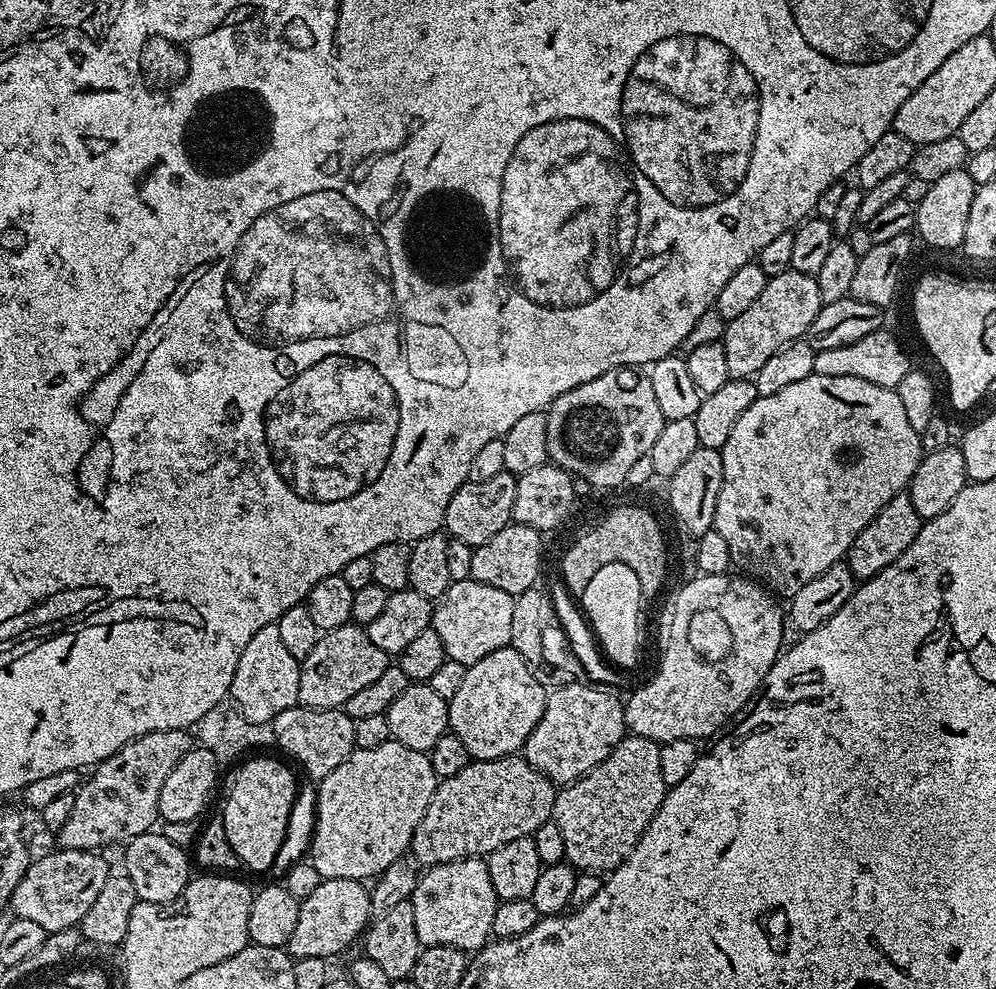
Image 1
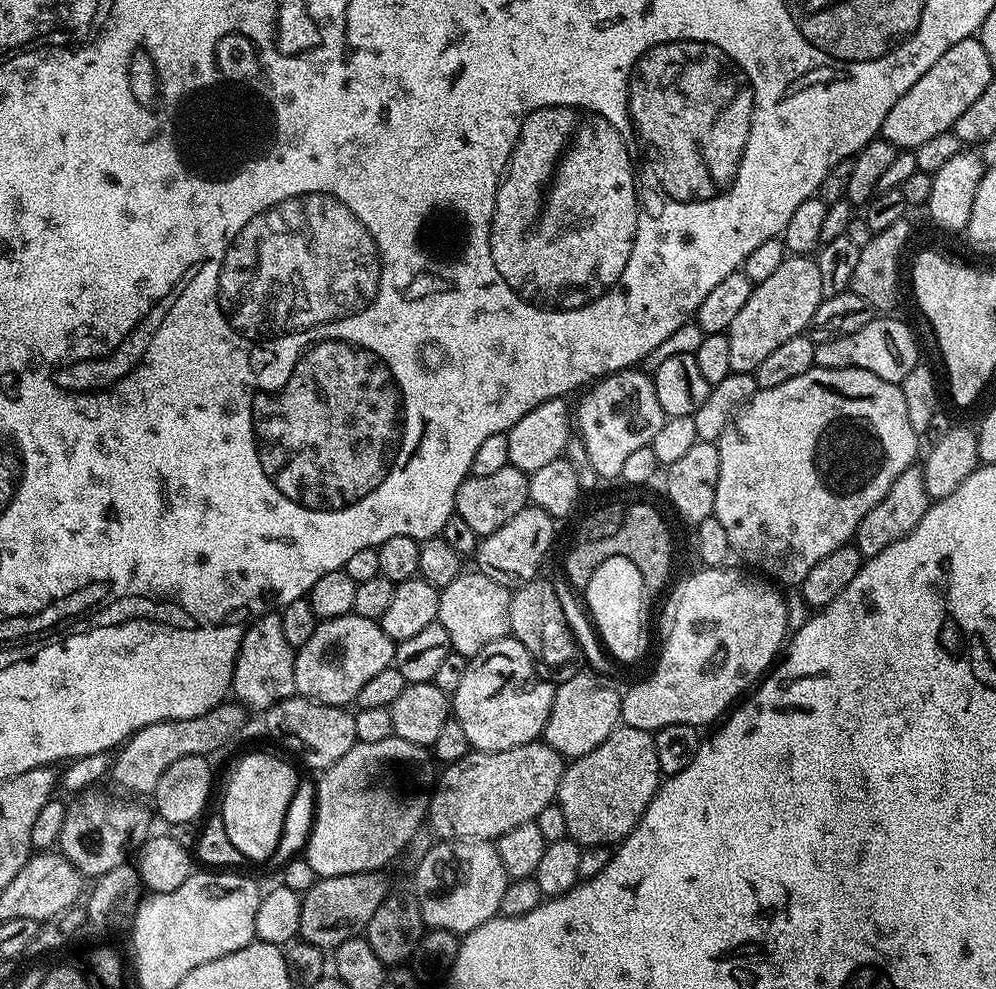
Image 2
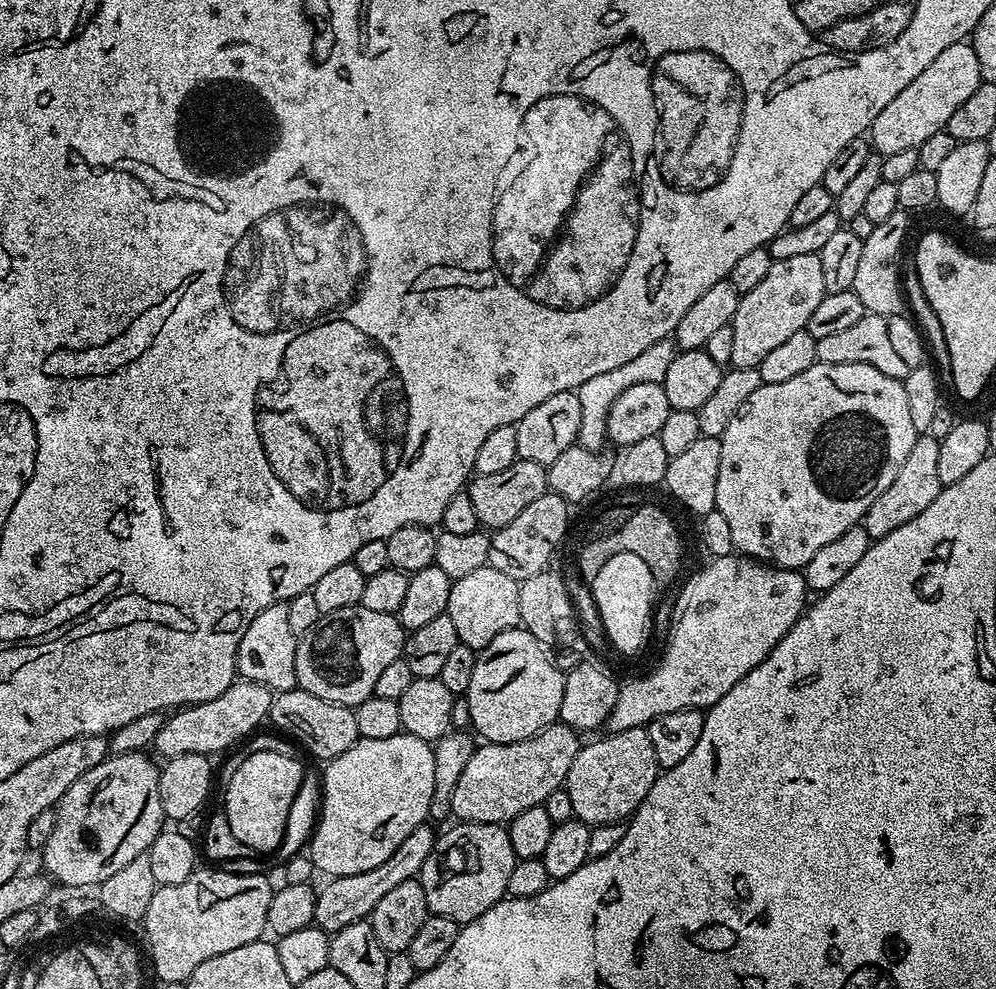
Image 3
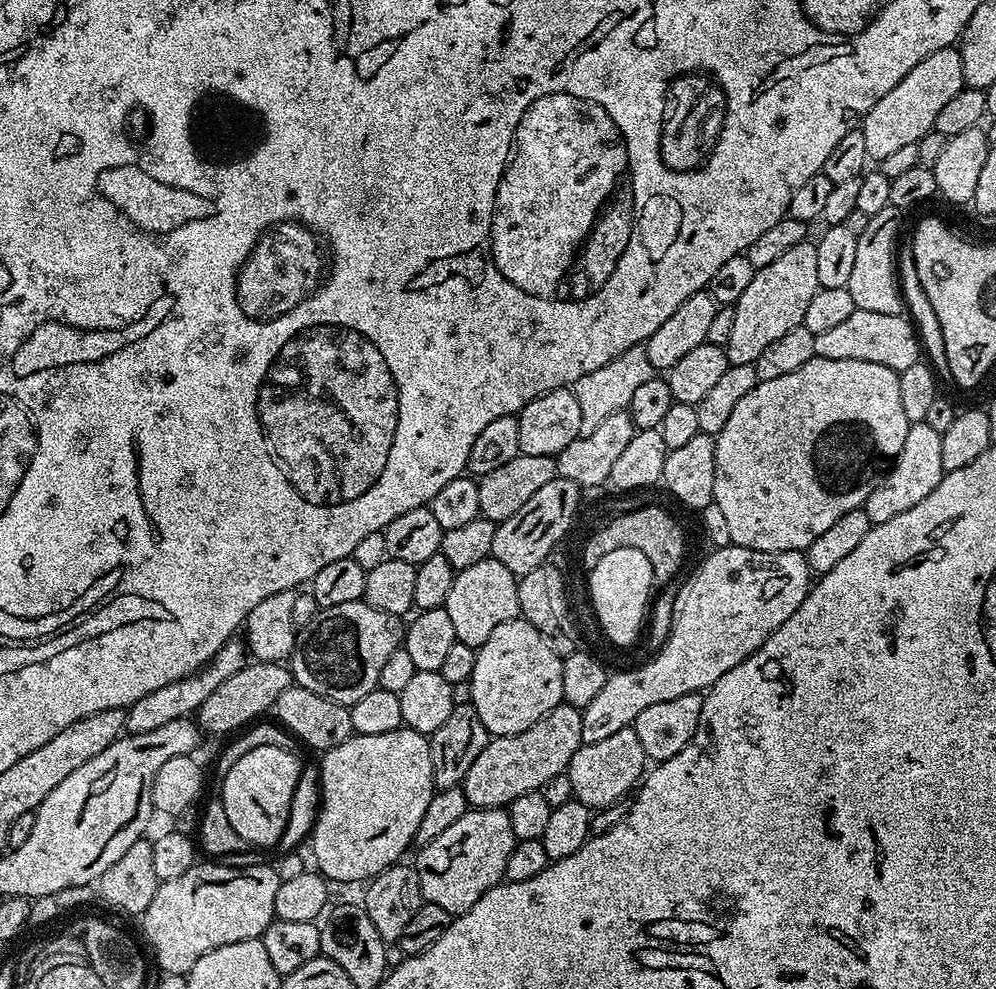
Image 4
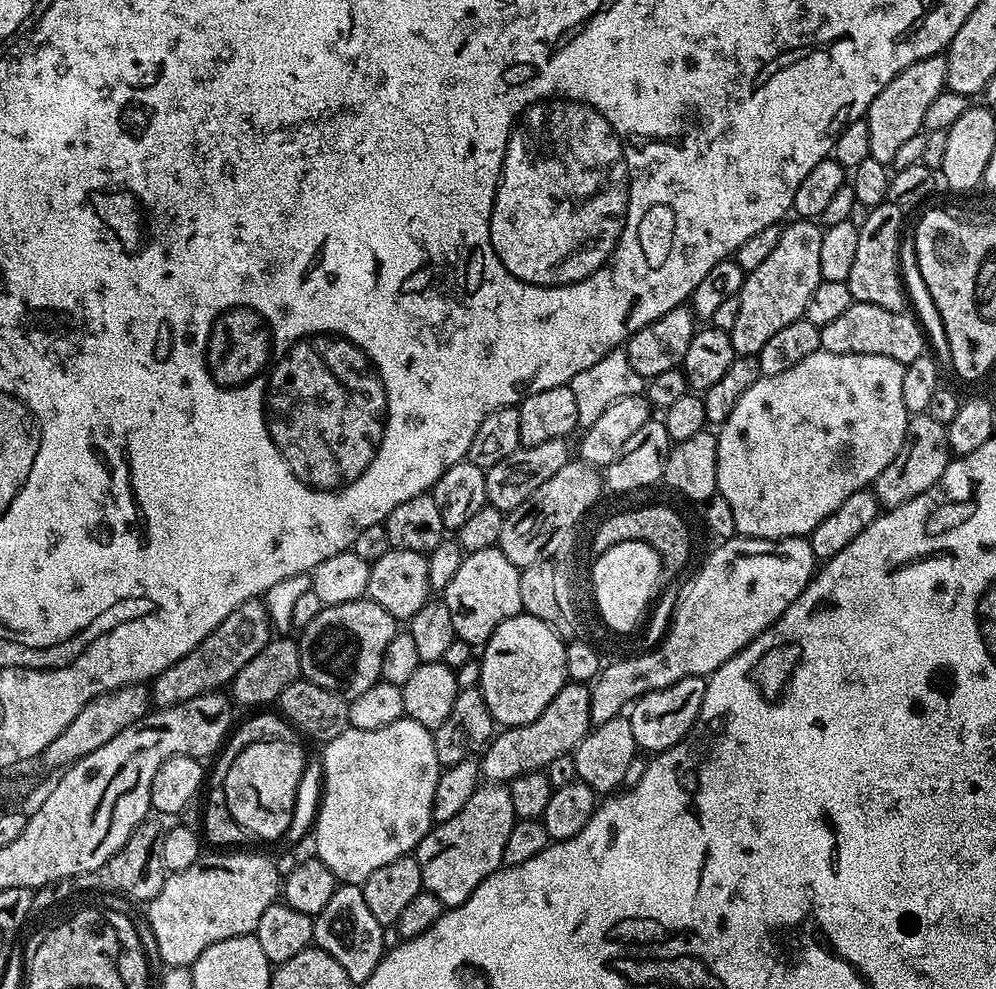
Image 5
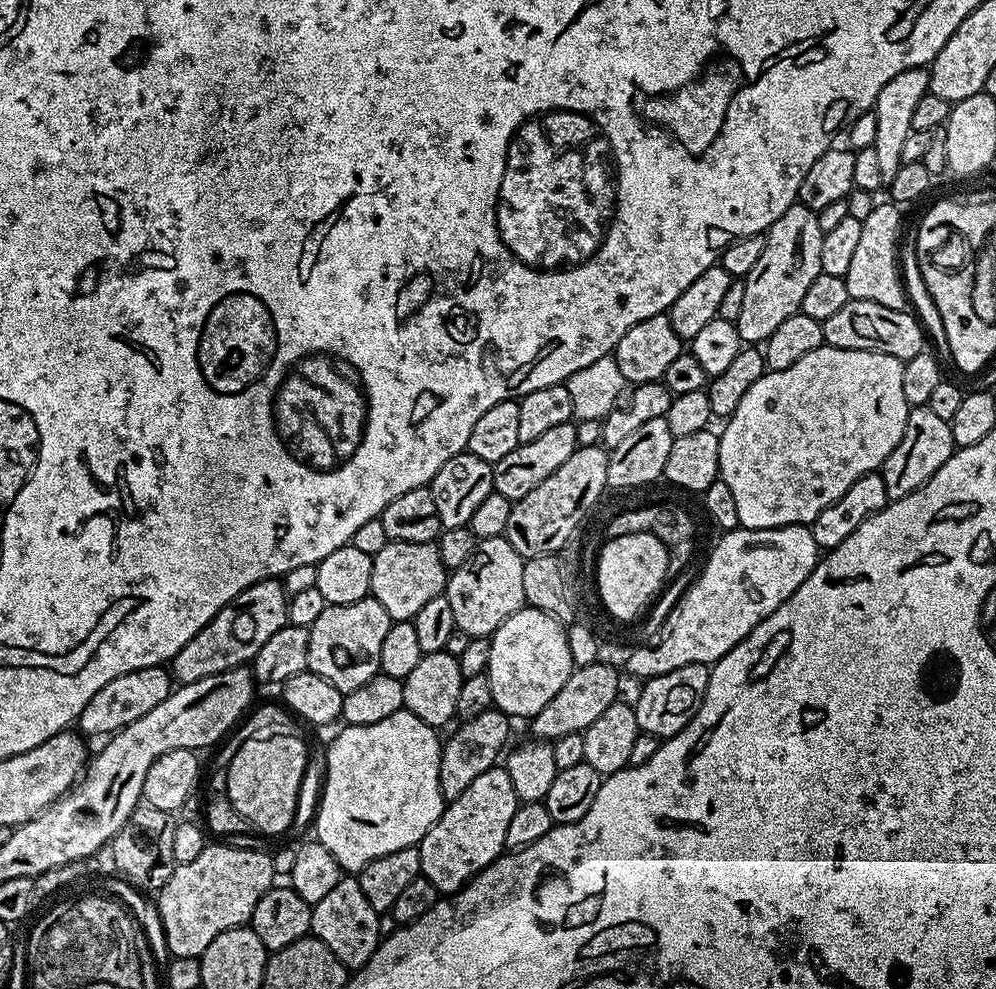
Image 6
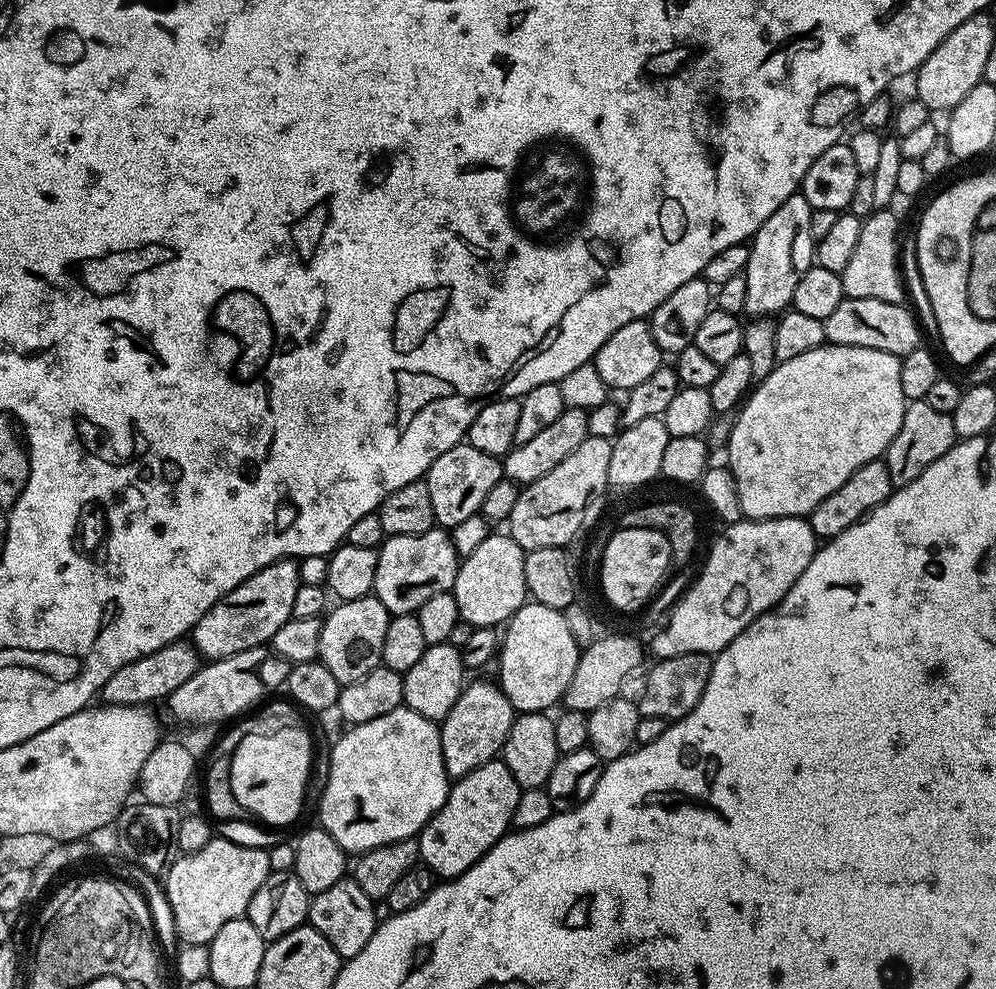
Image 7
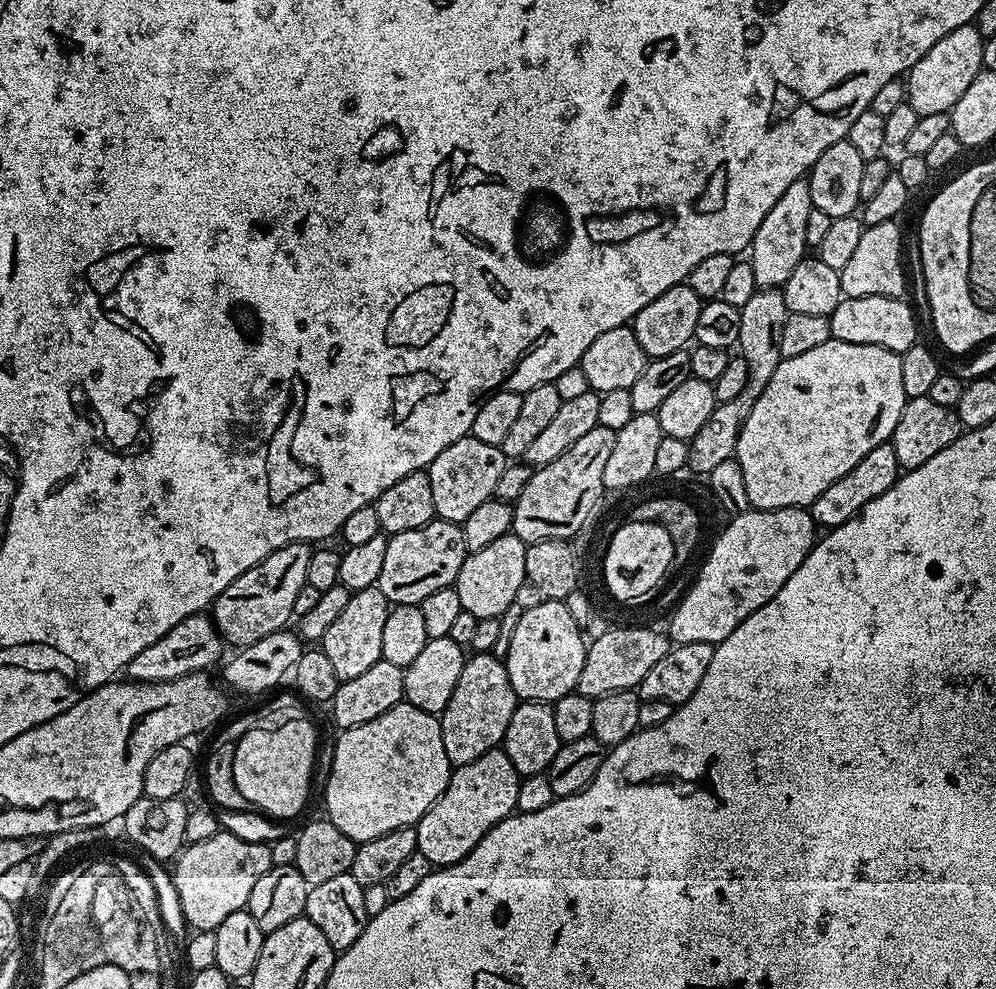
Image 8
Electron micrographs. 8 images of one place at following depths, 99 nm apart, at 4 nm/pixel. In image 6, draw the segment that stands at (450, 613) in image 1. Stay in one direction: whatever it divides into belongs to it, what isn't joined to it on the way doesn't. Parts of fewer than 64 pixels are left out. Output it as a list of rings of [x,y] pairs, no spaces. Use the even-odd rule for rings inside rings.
[[[507,535],[479,541],[474,554],[470,554],[470,558],[466,558],[466,562],[462,562],[462,566],[451,569],[448,577],[446,595],[450,607],[452,607],[457,628],[466,630],[466,634],[470,637],[491,637],[492,633],[498,630],[498,626],[502,626],[502,622],[506,622],[506,618],[510,618],[510,614],[525,607],[522,594],[524,561],[525,557],[520,556],[518,550],[514,550],[514,546],[510,546]]]

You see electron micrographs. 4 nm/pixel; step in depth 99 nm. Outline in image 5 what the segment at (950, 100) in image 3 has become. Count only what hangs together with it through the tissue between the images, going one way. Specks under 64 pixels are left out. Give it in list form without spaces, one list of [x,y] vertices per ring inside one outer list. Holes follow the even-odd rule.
[[[943,55],[922,58],[914,66],[906,66],[874,98],[866,119],[869,124],[869,154],[878,162],[891,165],[894,154],[910,138],[921,135],[930,102],[946,88],[946,59]]]

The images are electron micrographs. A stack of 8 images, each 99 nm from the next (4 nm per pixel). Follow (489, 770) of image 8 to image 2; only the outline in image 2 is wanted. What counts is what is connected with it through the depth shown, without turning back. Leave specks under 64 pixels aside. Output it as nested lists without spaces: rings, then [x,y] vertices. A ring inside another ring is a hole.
[[[440,840],[416,868],[414,895],[429,929],[441,928],[463,934],[498,915],[502,894],[510,882],[498,858],[495,843],[486,840]]]

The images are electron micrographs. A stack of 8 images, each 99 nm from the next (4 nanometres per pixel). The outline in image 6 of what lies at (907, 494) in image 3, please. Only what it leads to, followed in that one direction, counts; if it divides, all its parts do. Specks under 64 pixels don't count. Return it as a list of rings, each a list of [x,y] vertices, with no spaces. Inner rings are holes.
[[[927,406],[909,407],[906,430],[902,430],[898,446],[890,450],[882,469],[889,501],[906,498],[906,494],[918,490],[927,480],[934,478],[934,474],[942,470],[942,466],[956,449],[949,421],[938,418],[938,414],[934,414],[934,410],[930,410]]]

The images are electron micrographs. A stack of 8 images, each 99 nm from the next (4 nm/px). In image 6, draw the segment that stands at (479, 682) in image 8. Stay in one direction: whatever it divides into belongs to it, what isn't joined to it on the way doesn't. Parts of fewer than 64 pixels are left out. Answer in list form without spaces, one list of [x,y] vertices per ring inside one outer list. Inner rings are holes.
[[[491,706],[476,716],[467,717],[463,723],[464,725],[449,740],[443,741],[440,749],[438,782],[445,801],[458,798],[458,794],[462,794],[462,790],[466,790],[466,786],[470,786],[470,782],[478,778],[478,774],[486,774],[486,770],[497,767],[505,751],[504,743],[508,740],[509,717],[495,707]]]

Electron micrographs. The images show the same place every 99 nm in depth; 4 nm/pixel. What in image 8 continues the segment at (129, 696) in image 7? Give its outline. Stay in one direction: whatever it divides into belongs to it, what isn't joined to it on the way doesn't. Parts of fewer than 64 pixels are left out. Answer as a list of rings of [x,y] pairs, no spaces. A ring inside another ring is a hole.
[[[195,612],[190,618],[182,618],[174,630],[170,630],[154,646],[146,646],[135,658],[130,658],[126,669],[127,679],[138,684],[161,684],[189,676],[195,672],[207,673],[216,663],[221,663],[220,655],[226,645],[211,615]]]

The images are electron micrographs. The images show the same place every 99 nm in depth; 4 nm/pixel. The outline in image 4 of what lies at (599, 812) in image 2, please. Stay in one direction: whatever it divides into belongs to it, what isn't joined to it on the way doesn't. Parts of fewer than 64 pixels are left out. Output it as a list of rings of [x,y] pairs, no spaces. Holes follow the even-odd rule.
[[[633,728],[618,730],[618,734],[602,738],[602,742],[581,744],[574,758],[570,758],[566,769],[572,795],[591,810],[610,807],[618,798],[629,795],[641,783],[646,772],[644,764],[646,765],[646,757],[642,742],[638,742],[638,734]]]

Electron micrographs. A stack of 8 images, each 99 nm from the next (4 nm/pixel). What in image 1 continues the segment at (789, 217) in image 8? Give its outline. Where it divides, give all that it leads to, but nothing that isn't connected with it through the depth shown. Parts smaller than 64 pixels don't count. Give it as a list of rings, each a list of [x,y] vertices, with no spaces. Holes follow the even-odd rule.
[[[787,271],[769,276],[766,290],[739,318],[727,321],[722,341],[726,350],[726,366],[733,380],[755,377],[758,370],[771,356],[778,354],[782,346],[807,337],[808,327],[821,310],[818,282],[815,276]]]

